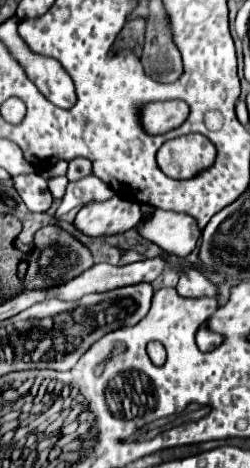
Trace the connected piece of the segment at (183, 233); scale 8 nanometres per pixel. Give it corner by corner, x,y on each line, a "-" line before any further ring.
155,209
153,215
143,219
139,233
145,239
185,239
185,249
195,249
201,229
187,213
173,213

